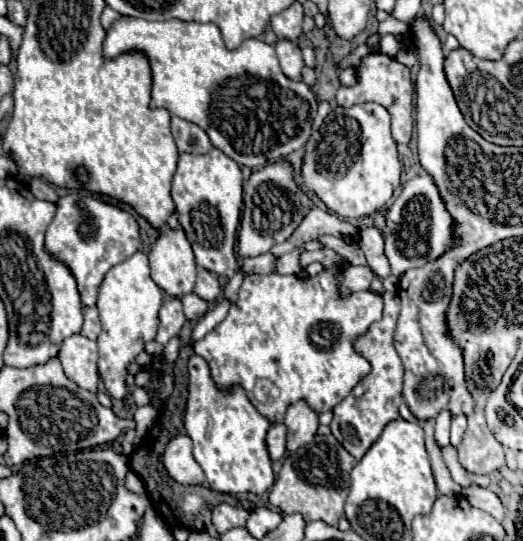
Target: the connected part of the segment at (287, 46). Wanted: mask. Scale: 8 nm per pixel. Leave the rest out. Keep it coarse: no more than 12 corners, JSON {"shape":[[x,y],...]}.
{"shape":[[280,39],[276,55],[286,77],[302,79],[304,67],[300,47]]}

